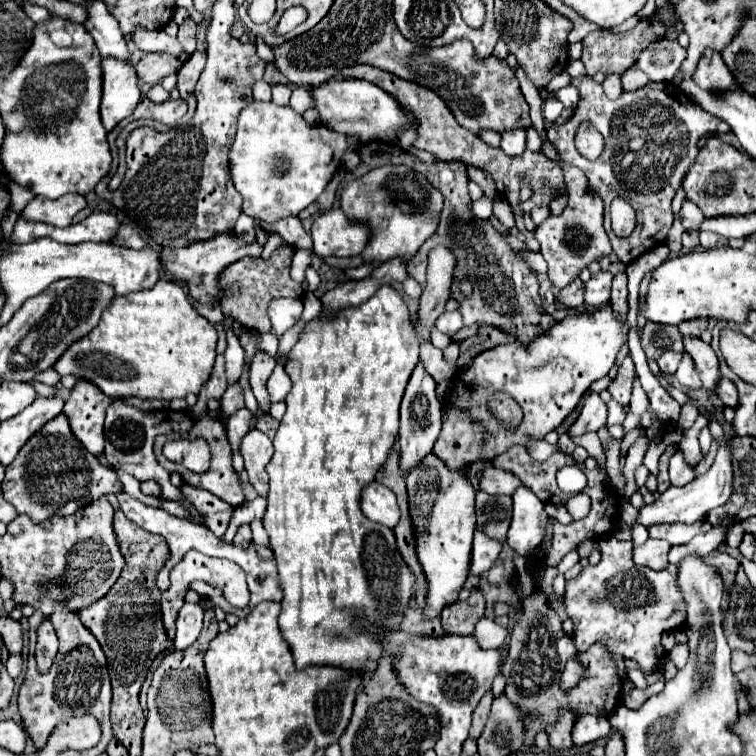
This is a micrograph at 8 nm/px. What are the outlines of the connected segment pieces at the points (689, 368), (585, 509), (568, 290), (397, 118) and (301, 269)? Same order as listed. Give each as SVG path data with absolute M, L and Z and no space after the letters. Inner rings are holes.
M687 352L683 354L683 360L679 364L679 370L675 374L675 382L685 386L685 388L691 388L691 390L701 388L701 378L699 378L699 374L697 374L697 370L693 366L693 360L691 360L691 356Z
M579 493L572 497L565 503L565 507L570 513L574 521L585 518L591 507L591 501L589 496L585 493Z
M575 278L569 286L565 286L565 290L559 290L559 296L555 298L555 304L565 308L565 310L573 310L579 308L583 304L583 292L581 292L581 280Z
M329 80L321 86L309 88L309 94L315 102L315 110L319 112L323 126L339 134L359 134L363 142L369 140L389 142L389 138L397 138L399 128L405 126L415 128L413 120L399 106L399 102L367 80Z
M297 249L292 260L290 274L291 277L299 283L305 279L305 270L312 263L312 251L307 249Z

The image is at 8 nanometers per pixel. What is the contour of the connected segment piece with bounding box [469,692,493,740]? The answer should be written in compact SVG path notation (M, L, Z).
M489 692L489 694L479 702L479 706L477 706L475 712L473 712L473 724L471 724L471 730L469 730L469 736L471 736L473 740L477 740L477 738L481 736L481 730L485 728L491 702L493 702L493 696L491 696L491 692Z

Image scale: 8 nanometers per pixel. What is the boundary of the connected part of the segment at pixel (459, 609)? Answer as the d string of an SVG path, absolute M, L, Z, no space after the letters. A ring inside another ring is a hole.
M473 590L469 600L459 600L443 610L441 614L443 630L447 634L461 634L461 636L473 634L475 624L479 622L483 612L485 612L485 600L479 590Z

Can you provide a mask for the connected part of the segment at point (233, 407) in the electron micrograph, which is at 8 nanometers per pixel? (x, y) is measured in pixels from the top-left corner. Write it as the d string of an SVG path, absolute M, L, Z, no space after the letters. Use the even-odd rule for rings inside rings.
M235 384L235 386L231 386L223 394L223 398L221 398L221 410L223 410L225 416L233 416L233 412L241 410L243 406L245 406L243 404L243 390L241 390L239 384Z

